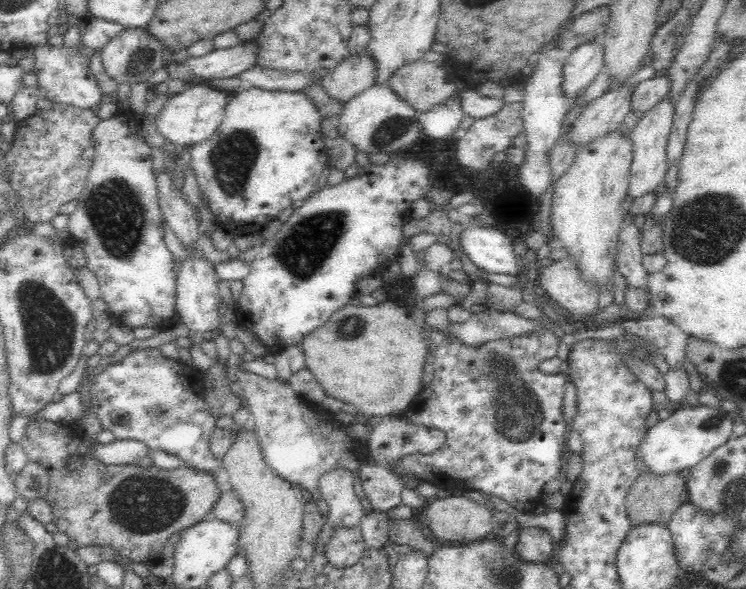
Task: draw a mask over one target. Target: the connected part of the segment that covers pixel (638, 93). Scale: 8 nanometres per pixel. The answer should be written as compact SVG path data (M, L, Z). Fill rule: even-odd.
M666 75L644 80L632 86L630 112L639 113L640 117L649 113L668 94L668 88L670 81Z

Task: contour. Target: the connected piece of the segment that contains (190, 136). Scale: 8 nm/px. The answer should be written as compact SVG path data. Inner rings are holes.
M194 83L179 94L167 97L155 117L156 130L166 142L177 148L189 149L193 144L208 140L218 130L224 118L228 92L216 90L206 83Z

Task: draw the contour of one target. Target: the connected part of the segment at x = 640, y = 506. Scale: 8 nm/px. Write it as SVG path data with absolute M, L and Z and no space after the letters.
M643 472L625 500L630 526L660 524L669 528L675 510L686 500L686 482L679 473L662 476Z

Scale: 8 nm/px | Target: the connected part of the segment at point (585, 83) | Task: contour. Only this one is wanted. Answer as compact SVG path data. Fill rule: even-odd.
M601 39L578 46L563 64L562 91L568 102L582 93L604 69Z

